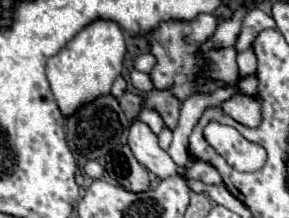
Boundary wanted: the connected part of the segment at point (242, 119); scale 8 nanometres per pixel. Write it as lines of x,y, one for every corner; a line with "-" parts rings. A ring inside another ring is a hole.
234,94
226,102
218,104
224,114
234,118
236,122
244,126
258,126
262,122
262,102
258,102
258,96
244,96
244,94

